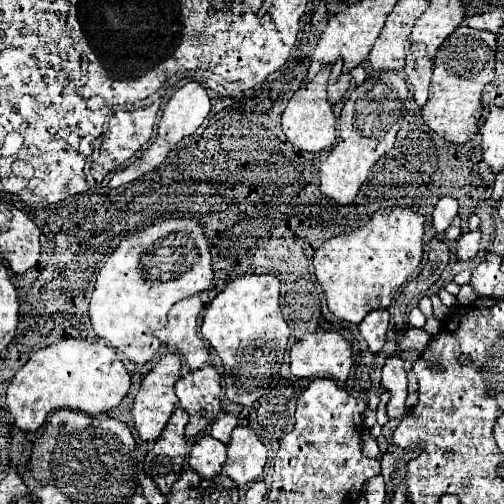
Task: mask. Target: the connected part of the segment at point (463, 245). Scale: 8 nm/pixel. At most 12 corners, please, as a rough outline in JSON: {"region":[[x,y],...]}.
{"region":[[480,230],[464,232],[456,242],[458,260],[478,254]]}

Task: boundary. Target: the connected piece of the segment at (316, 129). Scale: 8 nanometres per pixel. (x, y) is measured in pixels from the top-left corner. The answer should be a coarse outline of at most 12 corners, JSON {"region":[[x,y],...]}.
{"region":[[324,66],[290,98],[281,126],[298,150],[328,150],[336,116]]}

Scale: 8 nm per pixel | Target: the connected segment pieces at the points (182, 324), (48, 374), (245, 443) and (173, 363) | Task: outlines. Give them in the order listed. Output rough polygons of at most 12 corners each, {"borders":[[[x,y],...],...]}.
{"borders":[[[200,296],[172,306],[160,342],[192,368],[202,368],[208,348],[198,334]],[[58,340],[8,384],[20,430],[108,412],[132,386],[114,348]],[[236,426],[224,472],[244,486],[266,466],[266,446]],[[166,354],[142,380],[132,418],[156,440],[178,398],[180,358]]]}

